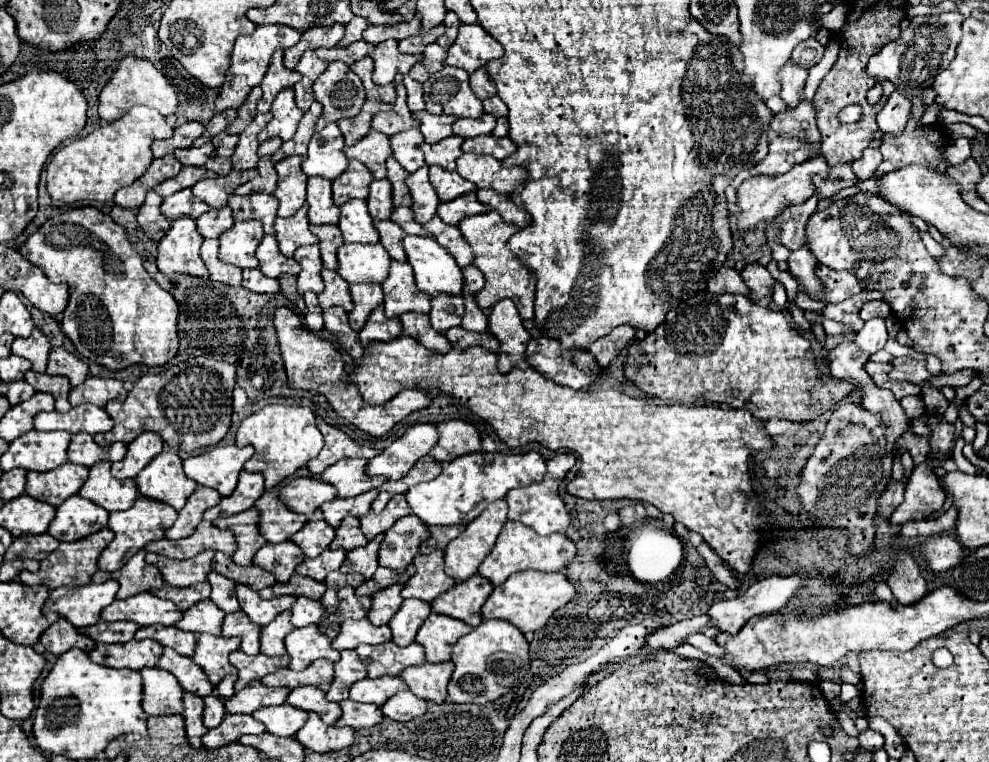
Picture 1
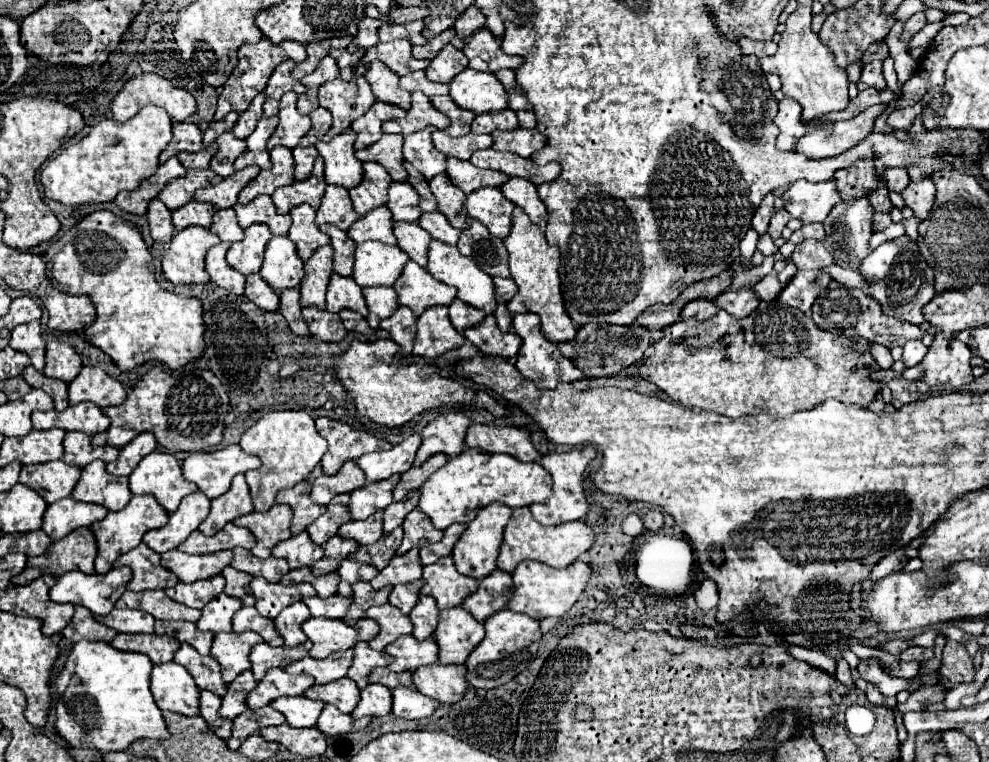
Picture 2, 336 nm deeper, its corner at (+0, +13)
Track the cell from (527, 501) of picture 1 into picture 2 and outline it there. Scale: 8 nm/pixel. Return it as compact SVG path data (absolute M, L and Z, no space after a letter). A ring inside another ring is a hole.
M586 446L586 448L572 448L566 452L554 452L540 460L540 464L544 468L548 468L548 472L552 474L552 480L554 480L552 496L542 504L530 506L534 518L540 524L564 524L564 522L572 522L572 520L582 520L588 514L588 502L586 502L584 488L582 488L582 474L594 458L596 458L596 448Z

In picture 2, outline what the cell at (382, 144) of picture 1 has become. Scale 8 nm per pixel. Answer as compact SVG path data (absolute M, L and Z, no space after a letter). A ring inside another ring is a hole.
M384 134L376 144L366 150L358 150L356 158L360 162L378 162L388 170L394 182L406 182L408 172L404 170L404 156L402 156L402 142L404 136L398 134Z

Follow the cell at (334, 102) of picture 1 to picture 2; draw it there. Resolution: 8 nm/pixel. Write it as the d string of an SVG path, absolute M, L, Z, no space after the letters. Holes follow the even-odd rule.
M360 76L358 80L352 82L344 82L344 80L332 80L326 82L320 88L320 106L330 110L334 122L330 132L322 138L326 142L330 142L334 136L342 134L344 130L350 128L350 124L360 118L362 114L368 112L368 108L376 102L376 96L370 88L370 84L364 80L364 76Z

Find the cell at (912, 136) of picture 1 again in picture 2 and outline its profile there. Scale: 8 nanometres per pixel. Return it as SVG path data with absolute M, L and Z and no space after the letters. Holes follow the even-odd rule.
M886 168L880 176L890 192L902 192L910 184L910 176L904 168Z

